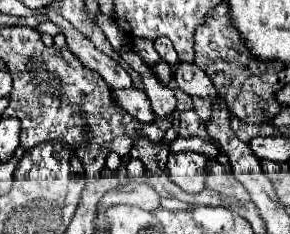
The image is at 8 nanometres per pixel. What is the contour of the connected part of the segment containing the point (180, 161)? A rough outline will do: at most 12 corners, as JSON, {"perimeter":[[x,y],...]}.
{"perimeter":[[202,153],[168,157],[168,177],[186,193],[206,189],[208,157]]}

